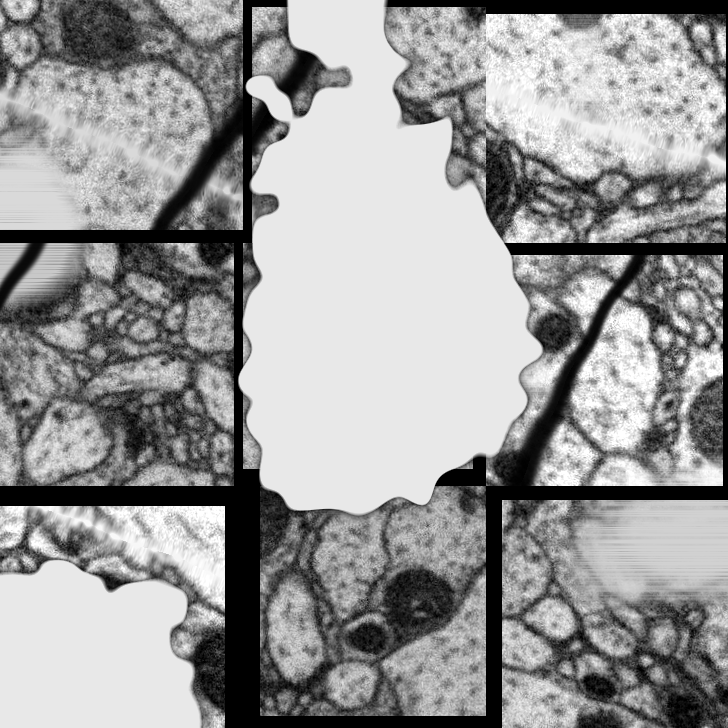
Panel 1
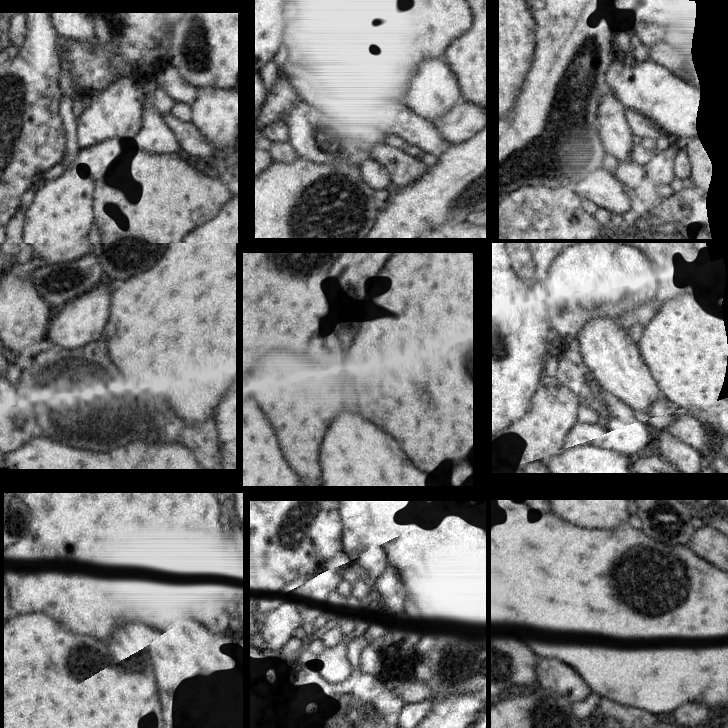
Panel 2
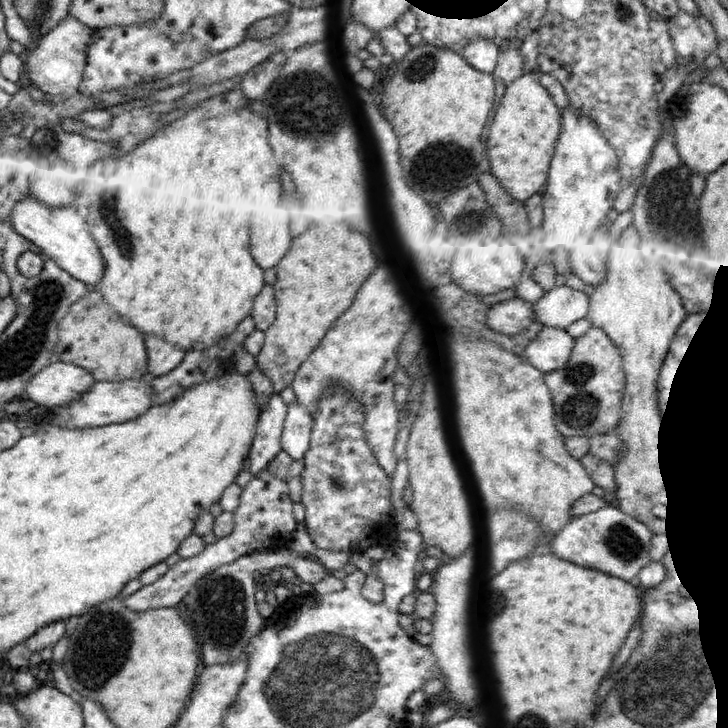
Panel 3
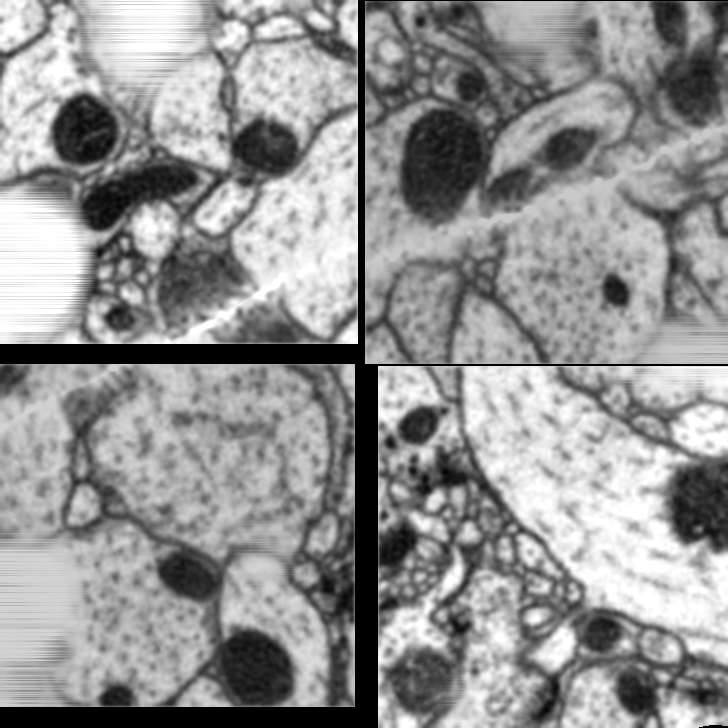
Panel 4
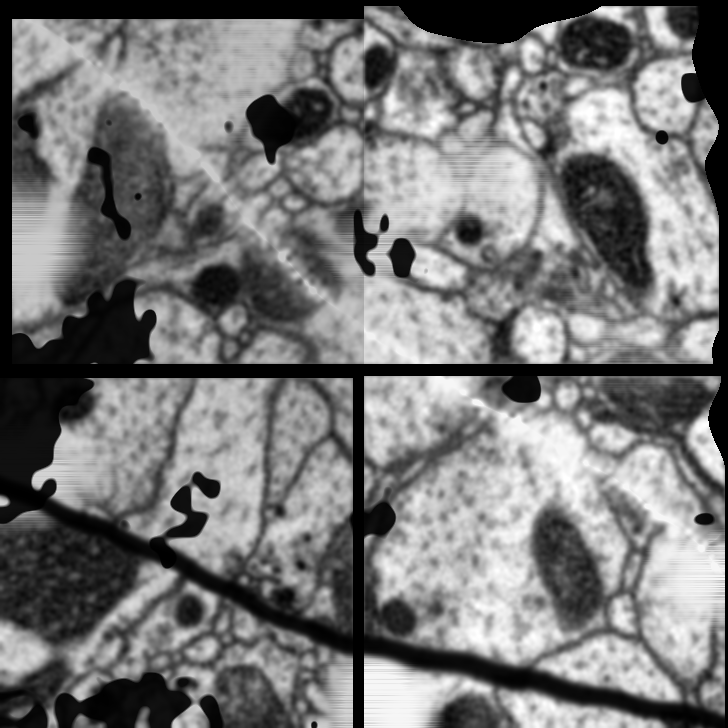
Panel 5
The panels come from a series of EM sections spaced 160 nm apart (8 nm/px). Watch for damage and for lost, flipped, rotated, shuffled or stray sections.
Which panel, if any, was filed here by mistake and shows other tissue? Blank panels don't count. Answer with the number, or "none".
none

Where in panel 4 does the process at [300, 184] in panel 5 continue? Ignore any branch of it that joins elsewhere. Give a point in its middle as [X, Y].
[389, 71]

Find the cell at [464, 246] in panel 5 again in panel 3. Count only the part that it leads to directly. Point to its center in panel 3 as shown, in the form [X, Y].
[526, 123]

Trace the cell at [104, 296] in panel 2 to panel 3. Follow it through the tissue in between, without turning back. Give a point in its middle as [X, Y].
[483, 269]

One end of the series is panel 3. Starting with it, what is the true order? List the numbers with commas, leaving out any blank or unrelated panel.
3, 1, 2, 4, 5

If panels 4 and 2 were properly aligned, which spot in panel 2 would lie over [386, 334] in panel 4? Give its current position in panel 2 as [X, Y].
[251, 434]

